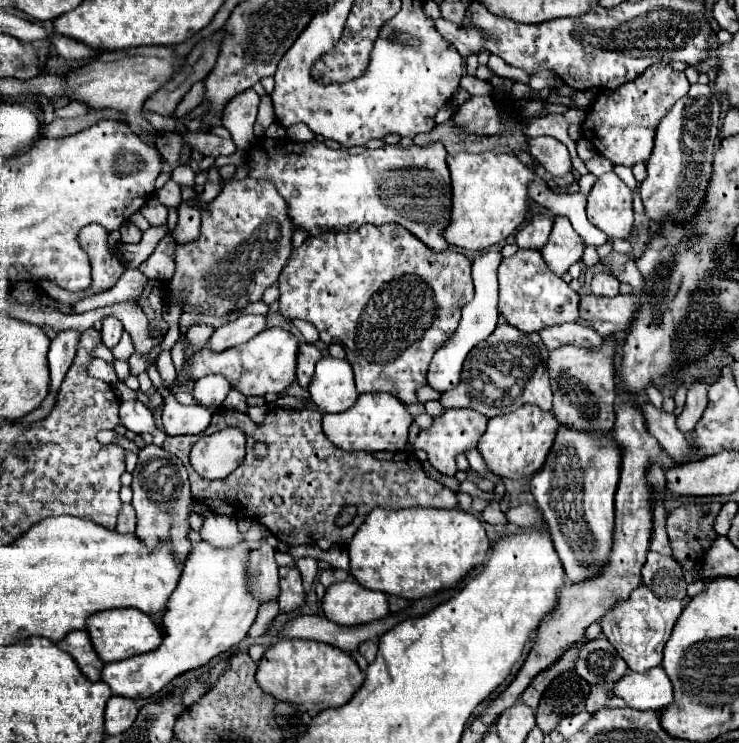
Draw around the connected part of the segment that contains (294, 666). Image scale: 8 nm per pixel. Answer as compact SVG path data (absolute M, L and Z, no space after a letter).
M278 640L266 650L258 664L256 682L262 690L280 702L294 704L298 710L316 716L326 708L344 706L362 686L364 674L358 664L340 648L314 640Z

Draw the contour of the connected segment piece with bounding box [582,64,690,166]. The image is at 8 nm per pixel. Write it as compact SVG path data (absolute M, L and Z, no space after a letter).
M668 64L650 66L642 78L618 86L618 90L604 90L594 100L582 124L582 136L604 154L612 164L634 166L650 158L654 146L654 130L658 122L670 112L670 106L682 98L690 88L684 72L672 70Z

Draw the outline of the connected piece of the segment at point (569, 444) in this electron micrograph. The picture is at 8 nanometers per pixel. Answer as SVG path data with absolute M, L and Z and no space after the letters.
M560 426L554 446L546 458L546 464L538 474L534 474L530 482L538 508L546 518L546 524L550 526L554 548L566 570L568 582L584 582L588 578L594 578L596 574L602 574L610 558L610 550L614 544L614 494L618 486L618 476L620 476L620 454L612 438L596 440L590 434L576 432L568 426Z

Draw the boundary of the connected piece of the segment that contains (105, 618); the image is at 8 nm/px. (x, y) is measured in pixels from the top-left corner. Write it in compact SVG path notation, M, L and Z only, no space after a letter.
M116 608L116 610L104 610L100 614L94 614L86 622L86 630L90 634L90 640L94 644L94 650L104 662L116 662L124 658L132 658L144 652L150 652L162 644L162 632L156 626L156 622L140 612L140 610L130 610L130 608Z

